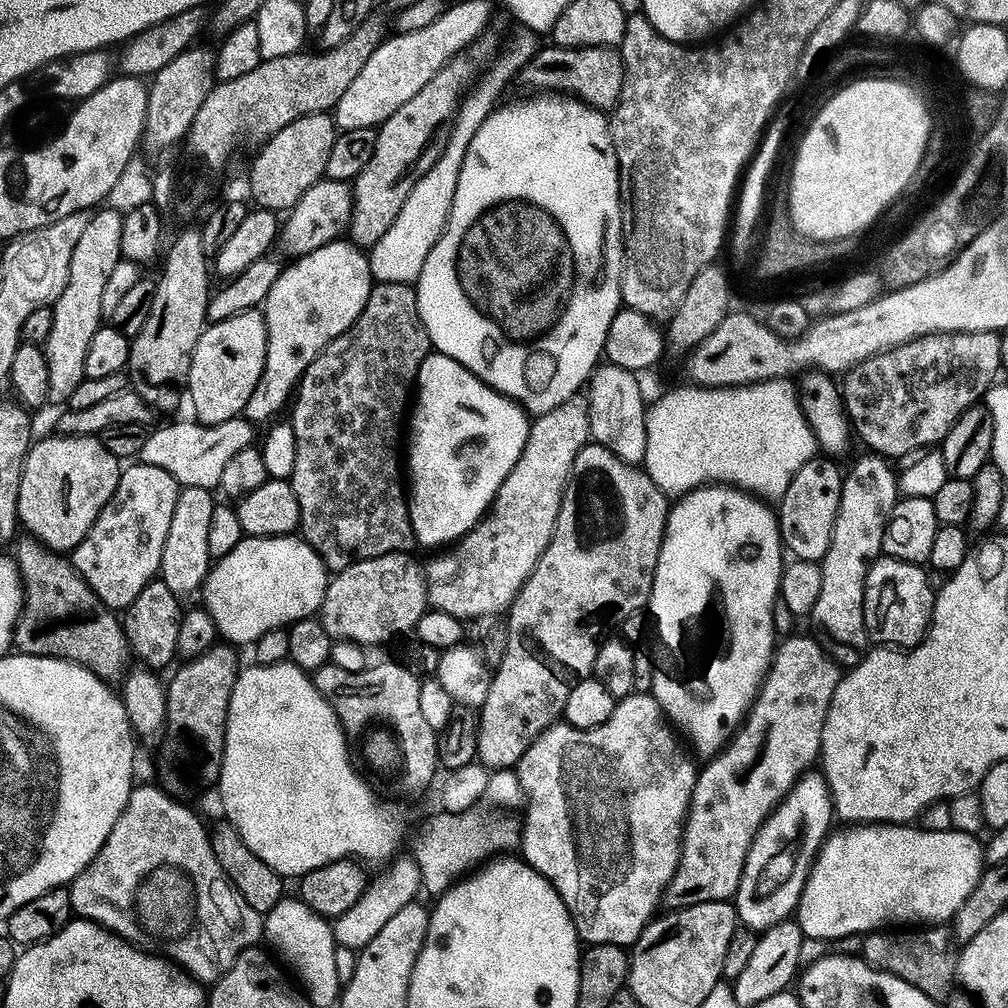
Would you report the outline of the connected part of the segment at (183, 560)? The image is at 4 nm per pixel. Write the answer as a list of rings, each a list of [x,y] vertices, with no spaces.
[[[181,487],[178,502],[174,502],[174,518],[170,518],[170,534],[166,534],[166,542],[162,546],[158,576],[181,598],[187,597],[187,592],[192,592],[195,588],[197,591],[208,579],[210,557],[206,538],[210,530],[210,514],[214,514],[212,495],[206,488]]]

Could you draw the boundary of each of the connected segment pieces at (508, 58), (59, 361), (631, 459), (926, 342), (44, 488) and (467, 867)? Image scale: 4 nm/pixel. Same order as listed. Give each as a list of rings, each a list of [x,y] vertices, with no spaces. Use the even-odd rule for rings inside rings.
[[[520,30],[520,33],[509,42],[508,49],[493,62],[492,69],[485,76],[483,73],[479,80],[468,88],[451,122],[448,141],[438,162],[434,162],[434,166],[421,171],[418,182],[414,182],[414,190],[410,190],[406,202],[402,202],[402,210],[398,210],[398,218],[394,218],[390,230],[386,230],[386,234],[382,234],[382,238],[378,238],[378,242],[371,245],[367,253],[373,281],[382,284],[402,282],[415,285],[422,274],[422,266],[426,266],[426,254],[430,254],[430,250],[448,226],[450,210],[458,186],[458,174],[462,170],[466,150],[470,150],[470,138],[478,134],[478,126],[482,126],[482,122],[486,122],[488,115],[497,107],[496,99],[503,94],[508,79],[511,76],[515,77],[520,69],[536,55],[538,51],[536,40],[538,40],[537,33]]]
[[[101,207],[101,212],[93,211],[86,222],[86,230],[82,230],[82,238],[78,238],[78,246],[74,246],[74,258],[70,258],[70,278],[66,282],[66,290],[56,300],[52,308],[52,329],[47,338],[42,342],[44,357],[48,363],[48,399],[54,405],[63,405],[74,394],[74,389],[78,382],[84,380],[84,359],[86,349],[90,347],[90,338],[102,326],[102,289],[106,286],[106,281],[110,279],[110,273],[114,271],[114,266],[122,259],[120,247],[122,246],[122,222],[123,215],[112,208]]]
[[[601,363],[592,373],[586,385],[588,417],[590,418],[591,439],[602,447],[609,448],[618,458],[628,464],[643,465],[646,454],[646,403],[640,389],[637,373],[622,366]]]
[[[995,331],[935,332],[848,369],[842,376],[844,411],[865,449],[893,458],[939,445],[956,419],[997,383],[1002,372],[1000,341]]]
[[[51,435],[45,440],[37,439],[28,449],[28,457],[24,459],[22,486],[18,490],[19,523],[22,528],[24,524],[25,530],[28,531],[25,533],[31,534],[44,547],[68,554],[79,546],[82,538],[86,538],[90,526],[94,526],[98,514],[104,509],[106,502],[111,500],[118,486],[122,464],[95,436]]]
[[[496,770],[486,782],[486,790],[472,808],[464,813],[450,813],[443,810],[437,811],[437,816],[432,816],[424,824],[424,829],[416,836],[416,852],[414,859],[421,870],[423,891],[429,892],[432,898],[438,898],[457,880],[469,875],[473,870],[481,867],[485,862],[499,857],[501,854],[512,850],[522,840],[522,805],[525,803],[524,792],[520,788],[520,779],[515,771]]]

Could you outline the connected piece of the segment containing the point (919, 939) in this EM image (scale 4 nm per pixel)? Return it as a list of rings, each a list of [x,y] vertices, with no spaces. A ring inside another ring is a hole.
[[[920,926],[915,930],[873,930],[863,937],[862,959],[870,966],[894,974],[930,999],[944,1002],[954,987],[956,958],[954,940],[944,926]]]

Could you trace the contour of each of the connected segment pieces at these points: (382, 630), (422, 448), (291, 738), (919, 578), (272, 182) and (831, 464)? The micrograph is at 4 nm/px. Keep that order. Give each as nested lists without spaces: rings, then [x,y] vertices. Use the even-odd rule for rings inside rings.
[[[391,552],[378,558],[359,560],[335,573],[328,581],[328,589],[318,613],[318,619],[329,635],[340,642],[369,646],[392,640],[403,632],[411,633],[429,607],[424,568],[414,557],[407,552]]]
[[[429,351],[416,375],[414,403],[406,420],[406,476],[410,481],[408,513],[417,545],[436,549],[451,545],[479,522],[492,507],[492,499],[506,474],[510,474],[514,462],[518,462],[518,454],[522,454],[522,446],[526,446],[529,427],[529,413],[516,401],[495,392],[454,358]]]
[[[291,662],[251,667],[245,672],[243,669],[237,675],[236,685],[232,691],[230,706],[228,707],[228,727],[224,730],[224,761],[220,767],[218,785],[221,788],[222,800],[225,803],[227,823],[236,827],[242,842],[246,842],[246,846],[250,846],[250,850],[254,850],[254,854],[258,854],[258,858],[262,858],[262,862],[266,862],[266,866],[270,866],[285,878],[291,878],[291,876],[299,878],[318,866],[345,858],[355,858],[361,862],[369,862],[368,860],[391,861],[401,851],[401,849],[399,850],[400,843],[403,842],[404,835],[408,832],[408,824],[404,821],[403,814],[394,805],[379,800],[372,793],[371,786],[373,787],[373,785],[358,771],[357,765],[354,763],[353,753],[350,751],[348,738],[343,731],[317,730],[313,736],[304,736],[304,688],[309,688],[313,684],[309,673]]]
[[[881,555],[870,566],[864,587],[864,625],[873,645],[911,650],[922,643],[932,622],[932,608],[936,605],[936,592],[924,571],[919,564],[886,555]]]
[[[329,113],[306,114],[290,126],[278,130],[260,145],[248,172],[248,188],[252,191],[251,203],[256,208],[267,208],[277,214],[287,213],[318,181],[325,179],[326,162],[338,129]]]
[[[817,454],[790,478],[786,494],[778,501],[778,523],[780,542],[785,549],[792,551],[797,560],[821,561],[834,534],[834,518],[838,514],[838,502],[842,498],[844,472],[835,464],[835,459],[824,454]]]

